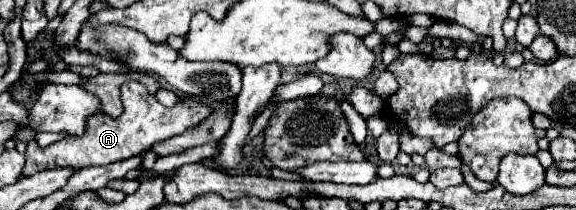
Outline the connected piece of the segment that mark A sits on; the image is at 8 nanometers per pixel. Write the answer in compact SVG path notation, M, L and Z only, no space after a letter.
M125 82L123 84L123 114L119 118L111 118L105 112L97 112L89 116L85 132L81 136L67 136L61 142L55 142L47 148L41 148L35 140L27 144L25 152L25 170L23 176L37 174L41 170L53 168L83 168L83 166L103 166L115 160L125 160L131 156L139 156L149 150L157 142L165 142L177 134L183 134L189 128L199 126L205 118L211 116L213 108L195 98L181 98L173 108L163 106L155 96L147 92L141 82Z

